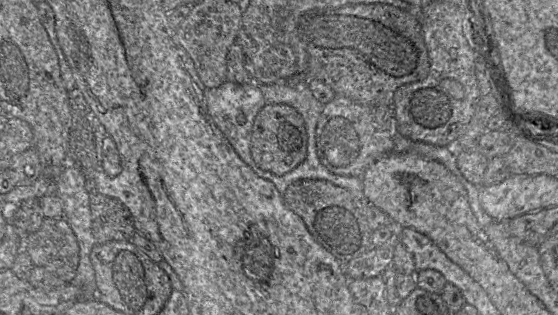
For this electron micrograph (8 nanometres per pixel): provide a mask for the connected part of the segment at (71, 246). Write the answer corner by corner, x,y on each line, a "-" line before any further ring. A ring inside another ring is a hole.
44,217
36,232
23,237
23,249
29,254
33,265
45,267
66,283
73,281
79,264
79,245
73,230
64,217

